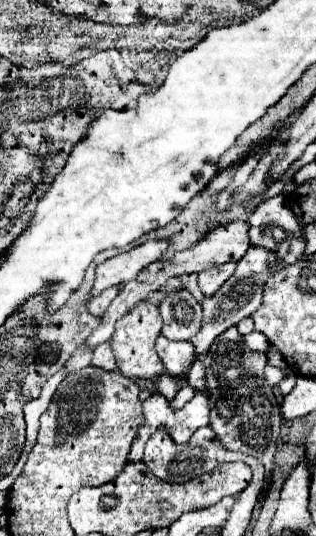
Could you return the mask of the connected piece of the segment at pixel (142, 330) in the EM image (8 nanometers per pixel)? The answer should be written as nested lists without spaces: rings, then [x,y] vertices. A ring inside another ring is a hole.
[[[140,301],[138,305],[134,305],[134,309],[124,313],[124,317],[120,317],[116,321],[116,329],[114,329],[110,343],[112,343],[112,351],[116,357],[118,369],[122,375],[126,375],[130,379],[138,379],[140,389],[156,391],[156,385],[152,383],[152,379],[158,379],[160,369],[164,369],[164,365],[154,349],[154,341],[160,335],[160,331],[162,331],[160,309],[158,309],[158,305],[152,305],[150,301]]]

